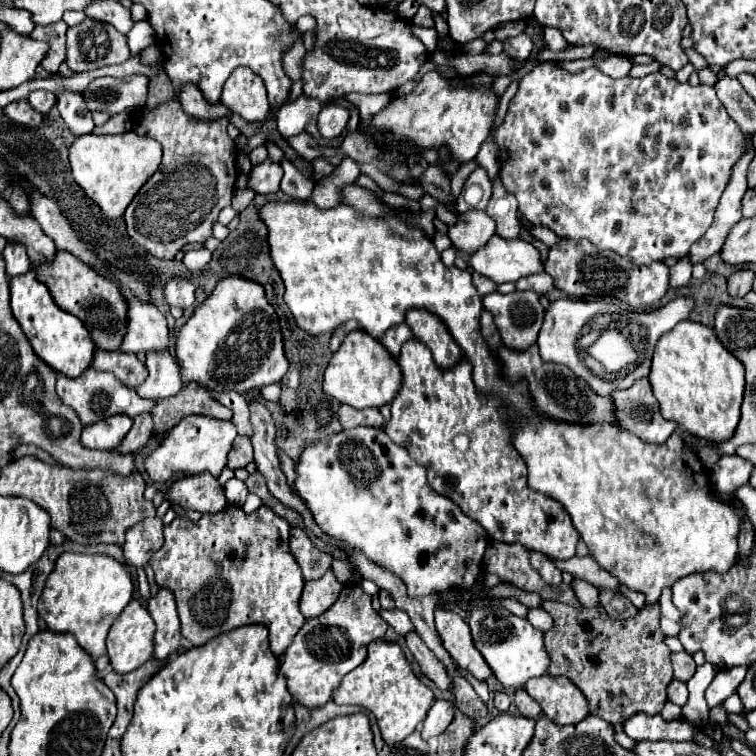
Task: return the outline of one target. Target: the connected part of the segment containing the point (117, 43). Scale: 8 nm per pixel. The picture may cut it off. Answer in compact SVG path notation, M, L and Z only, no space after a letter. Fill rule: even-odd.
M90 17L80 25L68 27L66 47L66 63L76 73L124 63L130 57L126 35L116 31L114 25Z

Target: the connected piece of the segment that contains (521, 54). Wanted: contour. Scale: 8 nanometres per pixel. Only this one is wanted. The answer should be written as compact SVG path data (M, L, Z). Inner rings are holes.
M522 33L518 37L510 37L504 41L504 51L512 57L518 57L518 59L526 59L532 53L532 47L534 47L532 39L526 33Z

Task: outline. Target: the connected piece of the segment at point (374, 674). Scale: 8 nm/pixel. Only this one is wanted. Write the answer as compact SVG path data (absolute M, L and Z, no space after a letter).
M374 641L368 647L366 661L342 679L340 687L332 695L332 701L338 705L360 705L372 711L378 719L382 739L396 745L402 743L402 739L406 739L426 717L434 703L434 693L416 679L398 643Z

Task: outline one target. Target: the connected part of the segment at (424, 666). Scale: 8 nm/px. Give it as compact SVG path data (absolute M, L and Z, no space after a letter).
M408 633L406 635L406 645L410 649L410 653L414 655L414 659L418 661L422 673L434 681L434 685L438 685L438 689L442 691L452 691L452 679L448 675L448 669L438 661L438 657L434 655L434 651L430 651L426 647L426 643L422 643L422 639L416 633Z

